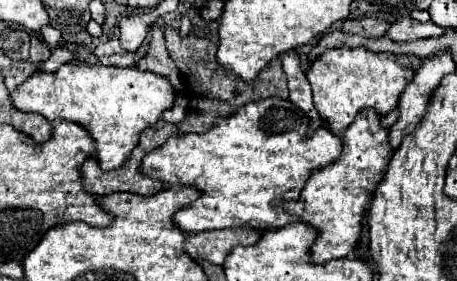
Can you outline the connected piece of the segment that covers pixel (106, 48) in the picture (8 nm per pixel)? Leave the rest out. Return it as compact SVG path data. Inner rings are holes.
M111 39L105 43L99 43L95 48L92 45L89 45L89 47L99 59L104 56L108 57L114 53L125 53L125 50L122 49L118 39Z

